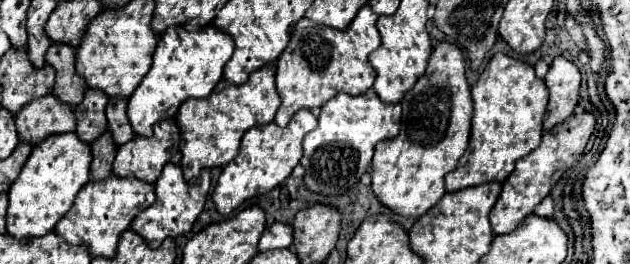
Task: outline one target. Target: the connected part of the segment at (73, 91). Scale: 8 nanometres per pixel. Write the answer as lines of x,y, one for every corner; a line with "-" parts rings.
52,44
46,52
46,62
56,70
54,96
74,108
78,102
82,102
82,96
86,92
84,80
76,74
74,48
66,44

